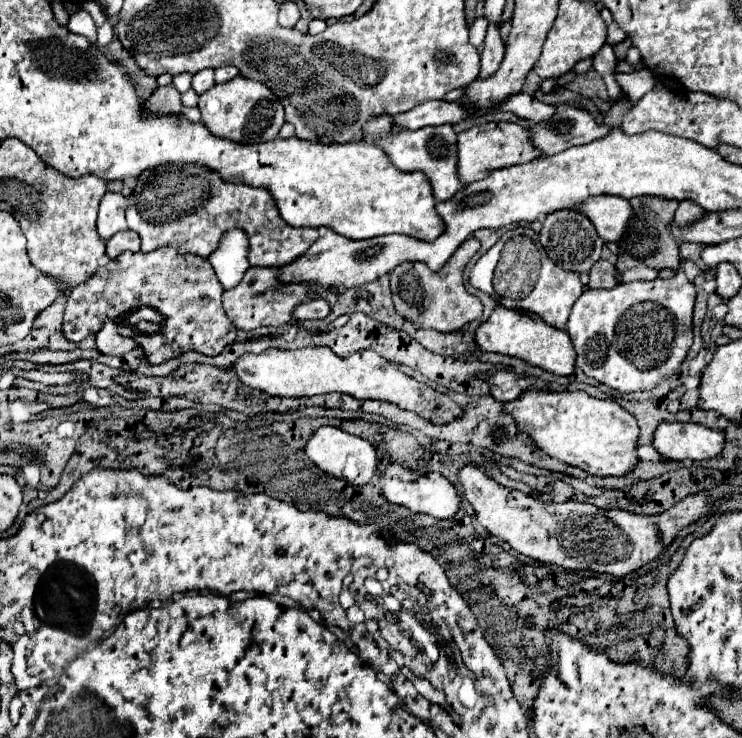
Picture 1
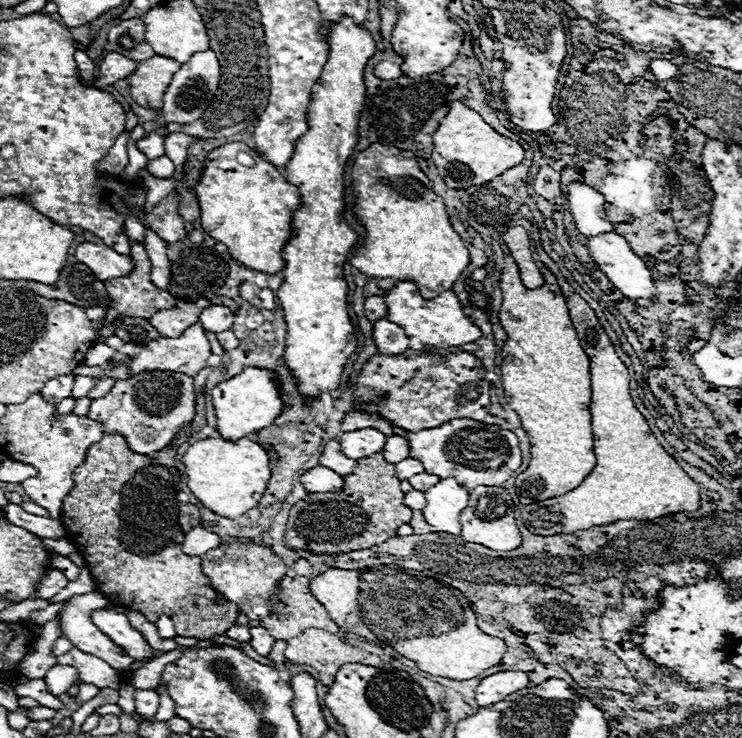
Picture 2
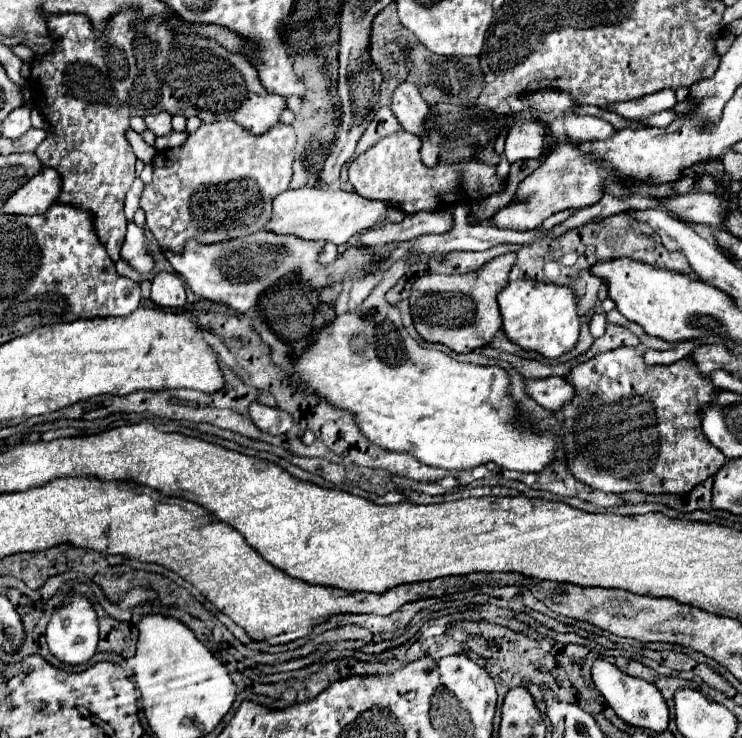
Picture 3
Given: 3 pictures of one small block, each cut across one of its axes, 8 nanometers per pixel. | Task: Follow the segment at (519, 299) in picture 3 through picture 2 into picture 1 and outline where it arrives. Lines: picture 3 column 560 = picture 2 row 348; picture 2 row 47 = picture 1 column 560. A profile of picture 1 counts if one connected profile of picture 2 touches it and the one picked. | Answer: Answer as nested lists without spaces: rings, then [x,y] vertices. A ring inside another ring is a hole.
[[[496,306],[492,316],[478,326],[474,338],[476,338],[478,348],[484,352],[514,356],[514,358],[520,358],[550,374],[558,374],[558,376],[570,376],[574,372],[576,352],[572,348],[568,334],[564,330],[544,324],[544,320],[534,320],[530,314],[524,314],[518,310],[508,310],[504,306]]]

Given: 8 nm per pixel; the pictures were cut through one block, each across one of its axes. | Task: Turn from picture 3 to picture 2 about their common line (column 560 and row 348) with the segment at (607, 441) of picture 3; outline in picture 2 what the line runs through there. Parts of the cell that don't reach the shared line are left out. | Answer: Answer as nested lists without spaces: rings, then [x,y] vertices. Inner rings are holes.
[[[408,348],[408,350],[404,350],[402,354],[396,354],[396,356],[388,356],[388,354],[374,354],[366,364],[364,364],[364,368],[362,368],[362,372],[360,372],[360,376],[358,376],[358,382],[356,382],[356,392],[354,392],[354,404],[358,404],[358,402],[364,402],[366,406],[364,406],[364,410],[358,410],[358,412],[364,412],[364,414],[378,414],[380,418],[384,418],[388,424],[392,424],[392,426],[398,426],[398,428],[404,428],[404,430],[408,430],[408,432],[420,432],[420,430],[428,430],[428,428],[436,428],[436,426],[442,426],[444,422],[448,422],[448,420],[454,420],[454,418],[472,418],[472,420],[478,420],[478,422],[482,422],[484,420],[484,416],[488,414],[488,410],[490,410],[490,382],[484,378],[484,366],[482,366],[482,362],[474,356],[474,354],[470,354],[470,352],[458,352],[458,354],[438,354],[438,352],[434,352],[434,350],[412,350],[412,348]]]

